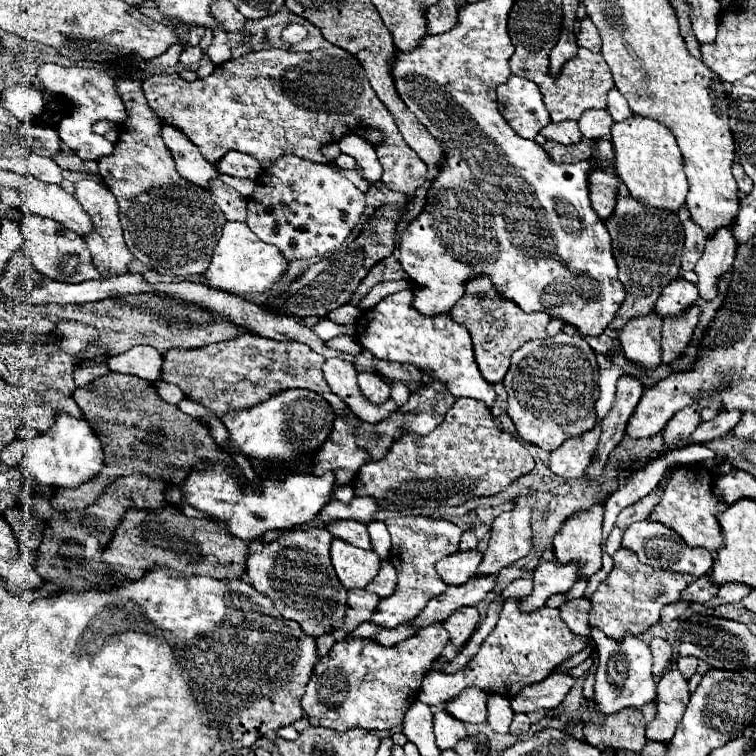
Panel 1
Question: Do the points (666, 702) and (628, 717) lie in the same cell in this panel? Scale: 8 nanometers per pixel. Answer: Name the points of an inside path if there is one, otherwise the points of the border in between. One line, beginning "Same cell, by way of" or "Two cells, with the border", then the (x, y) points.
Two cells, with the border (648, 740), (648, 738), (645, 736), (645, 730), (647, 724), (650, 724), (657, 715), (658, 708), (656, 701)

